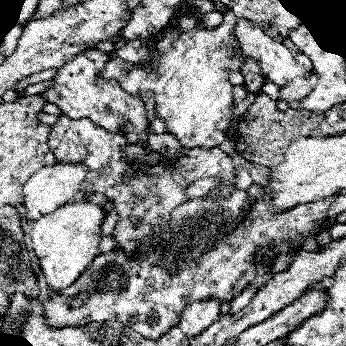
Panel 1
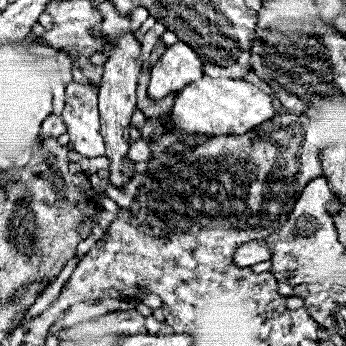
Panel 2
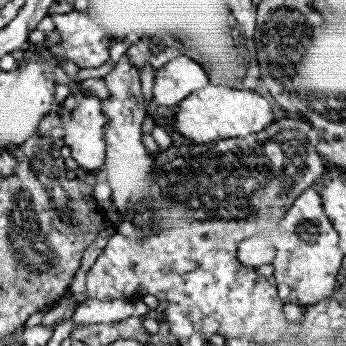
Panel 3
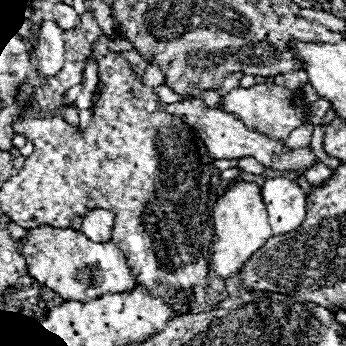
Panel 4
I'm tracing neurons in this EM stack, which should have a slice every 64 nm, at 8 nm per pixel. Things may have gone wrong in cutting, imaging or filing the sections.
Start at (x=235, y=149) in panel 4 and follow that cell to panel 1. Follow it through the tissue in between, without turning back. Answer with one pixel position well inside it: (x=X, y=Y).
(x=80, y=90)

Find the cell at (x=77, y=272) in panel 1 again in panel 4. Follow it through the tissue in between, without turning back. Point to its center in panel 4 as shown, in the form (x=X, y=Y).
(x=240, y=221)

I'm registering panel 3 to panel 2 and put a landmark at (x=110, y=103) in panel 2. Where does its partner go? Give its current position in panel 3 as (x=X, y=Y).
(x=112, y=109)

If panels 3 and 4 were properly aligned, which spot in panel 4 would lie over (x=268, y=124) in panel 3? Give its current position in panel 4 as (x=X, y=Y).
(x=212, y=277)

